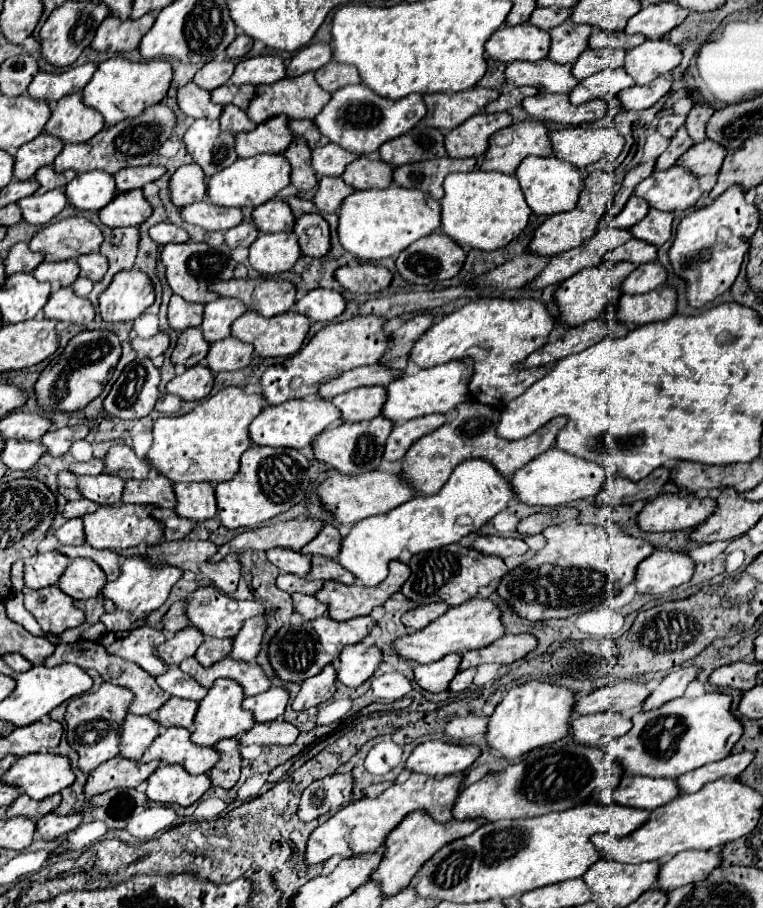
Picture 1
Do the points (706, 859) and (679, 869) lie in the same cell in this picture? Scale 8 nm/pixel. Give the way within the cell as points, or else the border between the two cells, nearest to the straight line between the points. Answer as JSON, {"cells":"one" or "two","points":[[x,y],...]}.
{"cells":"one","points":[[692,869]]}

